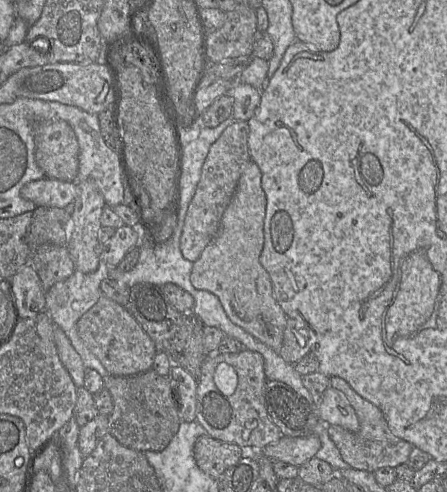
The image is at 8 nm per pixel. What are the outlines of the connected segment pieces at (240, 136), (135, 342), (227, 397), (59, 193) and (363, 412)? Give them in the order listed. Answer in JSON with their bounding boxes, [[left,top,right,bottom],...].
[[180,120,252,262],[76,295,157,376],[195,348,283,451],[20,177,76,208],[328,376,413,472]]

